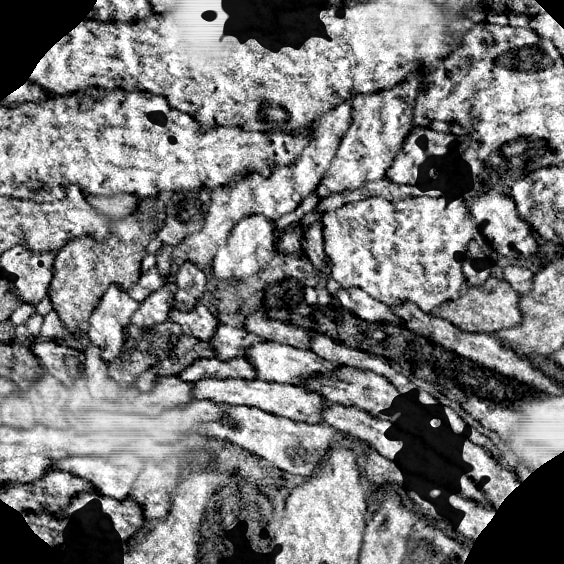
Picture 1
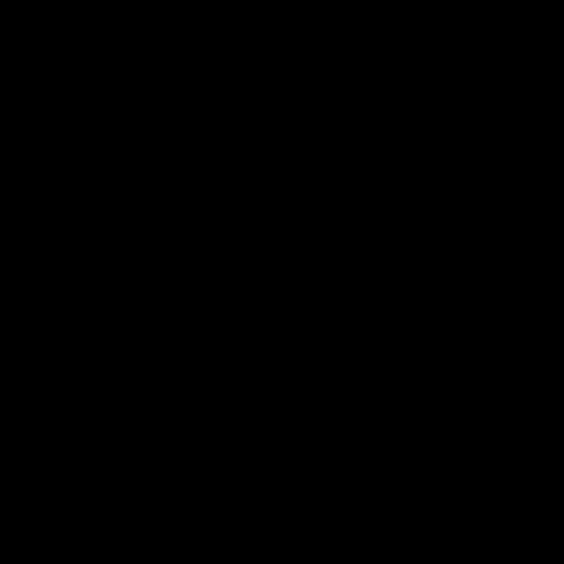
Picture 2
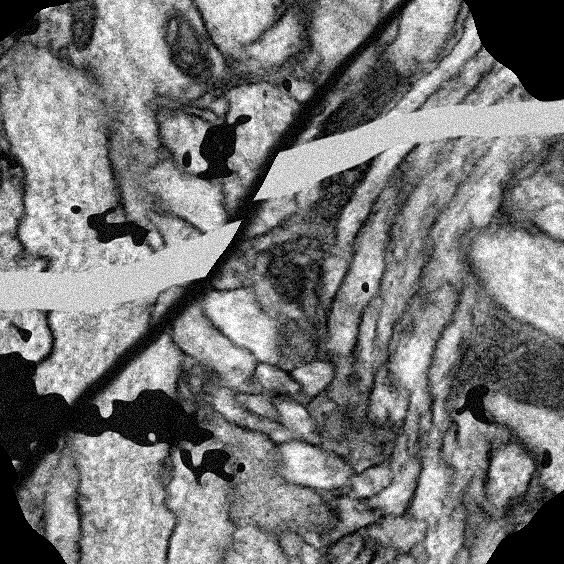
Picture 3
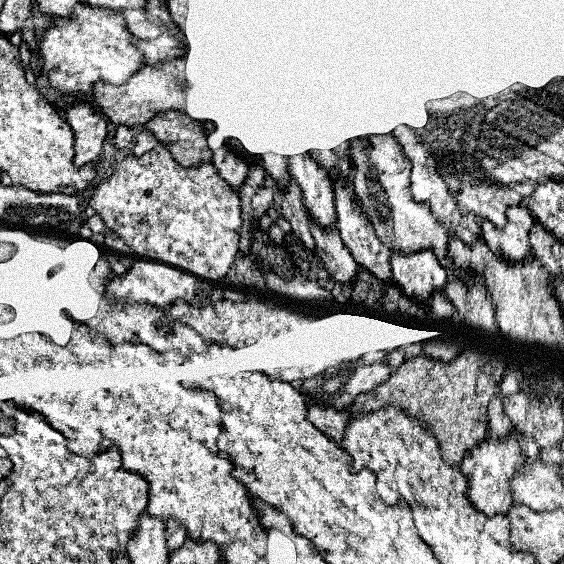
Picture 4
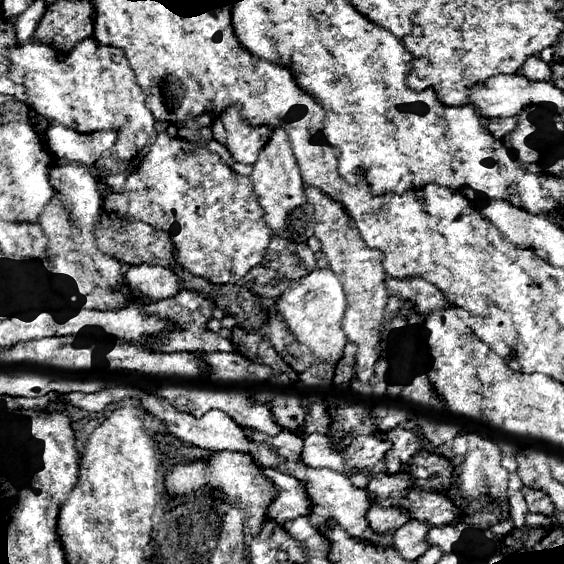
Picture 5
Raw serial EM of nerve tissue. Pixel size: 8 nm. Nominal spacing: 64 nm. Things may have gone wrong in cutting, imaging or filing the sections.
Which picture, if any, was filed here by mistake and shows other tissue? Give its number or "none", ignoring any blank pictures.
none

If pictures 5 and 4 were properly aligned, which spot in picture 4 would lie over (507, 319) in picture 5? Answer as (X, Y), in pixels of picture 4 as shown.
(359, 496)

